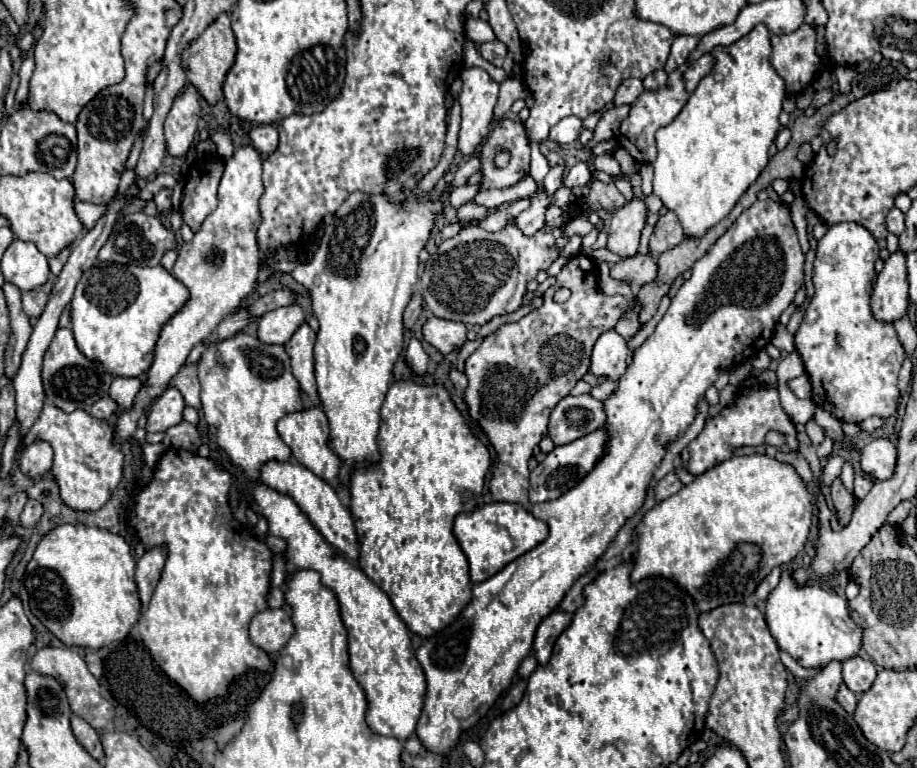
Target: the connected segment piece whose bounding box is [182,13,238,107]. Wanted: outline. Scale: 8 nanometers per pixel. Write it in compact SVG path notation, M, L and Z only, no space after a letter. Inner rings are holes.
M224 13L220 15L202 35L198 41L194 41L188 51L184 53L182 57L182 65L186 69L186 75L188 75L188 81L198 89L198 93L214 107L216 103L222 101L224 93L222 93L222 85L224 85L224 79L228 75L228 71L232 69L234 65L234 59L236 59L236 37L232 33L232 27L230 27L230 15Z

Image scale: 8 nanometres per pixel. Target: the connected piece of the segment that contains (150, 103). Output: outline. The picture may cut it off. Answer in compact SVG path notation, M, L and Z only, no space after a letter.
M148 84L143 103L143 115L147 122L152 117L153 112L154 112L154 89L152 84Z

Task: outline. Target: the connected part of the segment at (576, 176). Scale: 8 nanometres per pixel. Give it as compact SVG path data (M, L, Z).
M578 162L564 178L564 185L569 189L584 186L589 182L590 178L591 174L586 164Z

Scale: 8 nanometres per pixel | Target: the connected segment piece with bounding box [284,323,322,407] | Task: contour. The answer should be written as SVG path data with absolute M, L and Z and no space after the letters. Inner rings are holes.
M306 323L300 325L300 329L292 335L292 339L284 345L286 351L292 357L292 371L306 393L312 407L320 407L322 401L318 397L316 379L314 379L314 343L316 343L316 331L312 331Z

